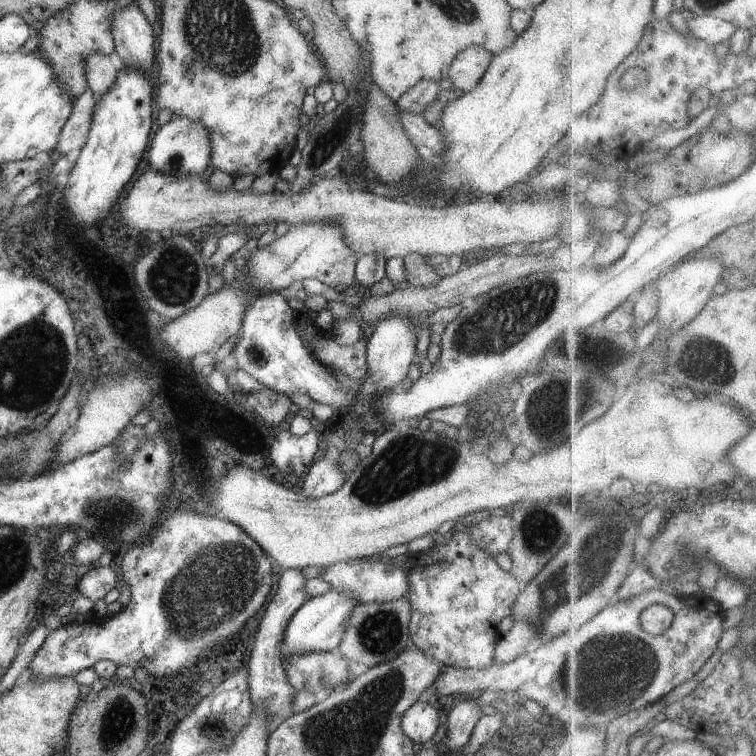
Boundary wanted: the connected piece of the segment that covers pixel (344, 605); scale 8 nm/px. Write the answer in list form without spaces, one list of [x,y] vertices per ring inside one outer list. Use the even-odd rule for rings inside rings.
[[[330,589],[328,594],[308,598],[308,600],[294,613],[294,616],[292,616],[286,625],[281,646],[283,660],[284,657],[289,657],[290,655],[303,655],[314,651],[337,653],[340,648],[340,641],[344,638],[344,633],[346,633],[347,620],[357,604],[358,602],[352,595],[342,594],[334,589]]]

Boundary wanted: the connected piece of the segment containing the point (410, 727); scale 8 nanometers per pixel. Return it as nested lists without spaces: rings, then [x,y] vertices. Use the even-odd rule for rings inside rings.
[[[416,701],[401,716],[403,733],[416,744],[424,744],[431,740],[438,730],[438,724],[438,710],[434,708],[433,701]]]

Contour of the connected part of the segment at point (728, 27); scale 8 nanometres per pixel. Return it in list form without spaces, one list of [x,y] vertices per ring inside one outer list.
[[[694,15],[688,22],[689,30],[700,39],[707,40],[716,47],[726,48],[740,28],[736,23],[710,15]]]

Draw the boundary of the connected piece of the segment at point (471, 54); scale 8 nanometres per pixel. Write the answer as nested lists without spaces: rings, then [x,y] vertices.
[[[472,45],[461,50],[449,68],[453,87],[468,92],[474,90],[492,60],[491,52],[484,47]]]

